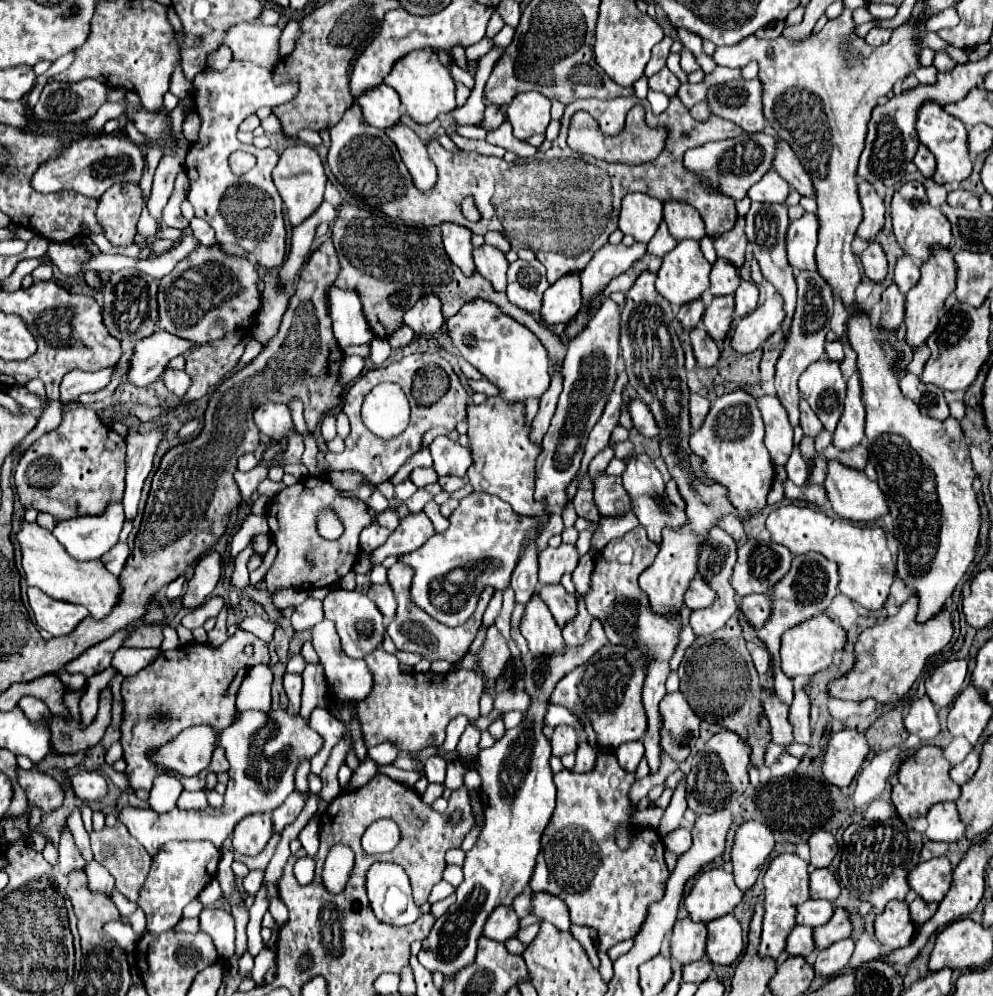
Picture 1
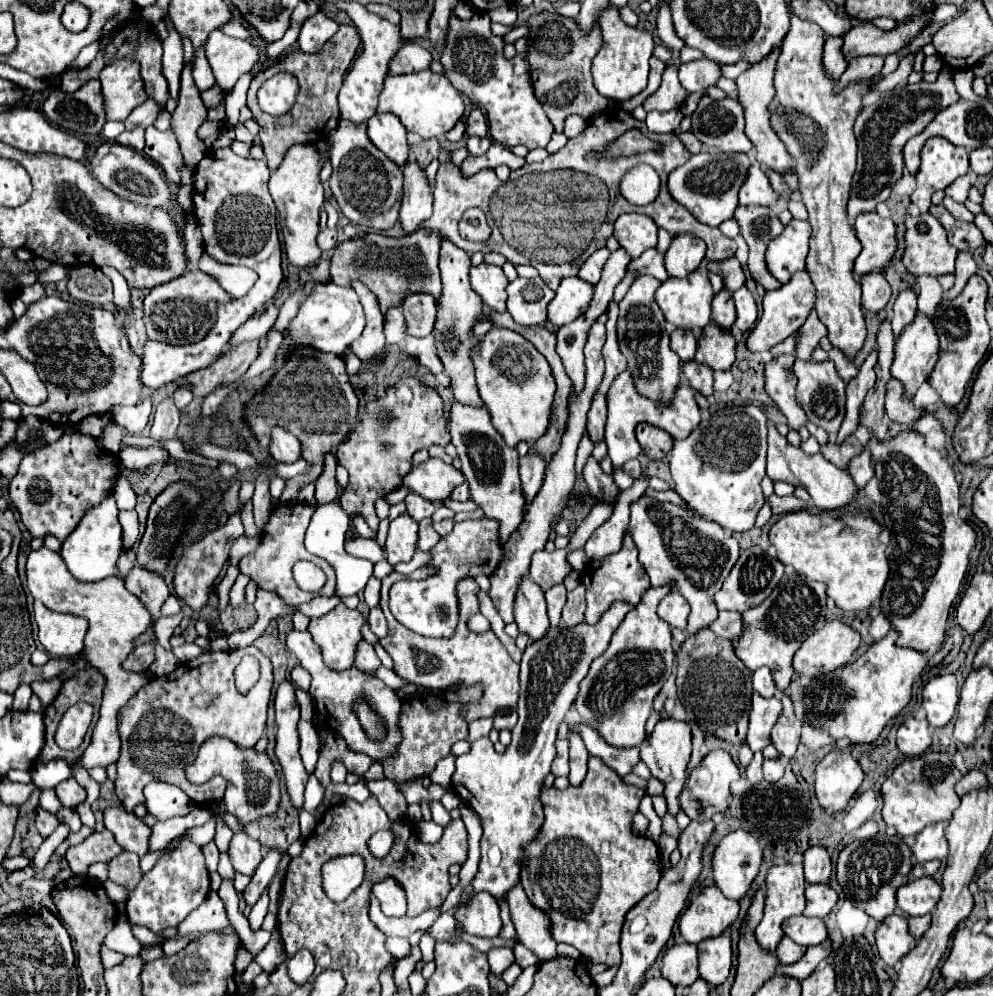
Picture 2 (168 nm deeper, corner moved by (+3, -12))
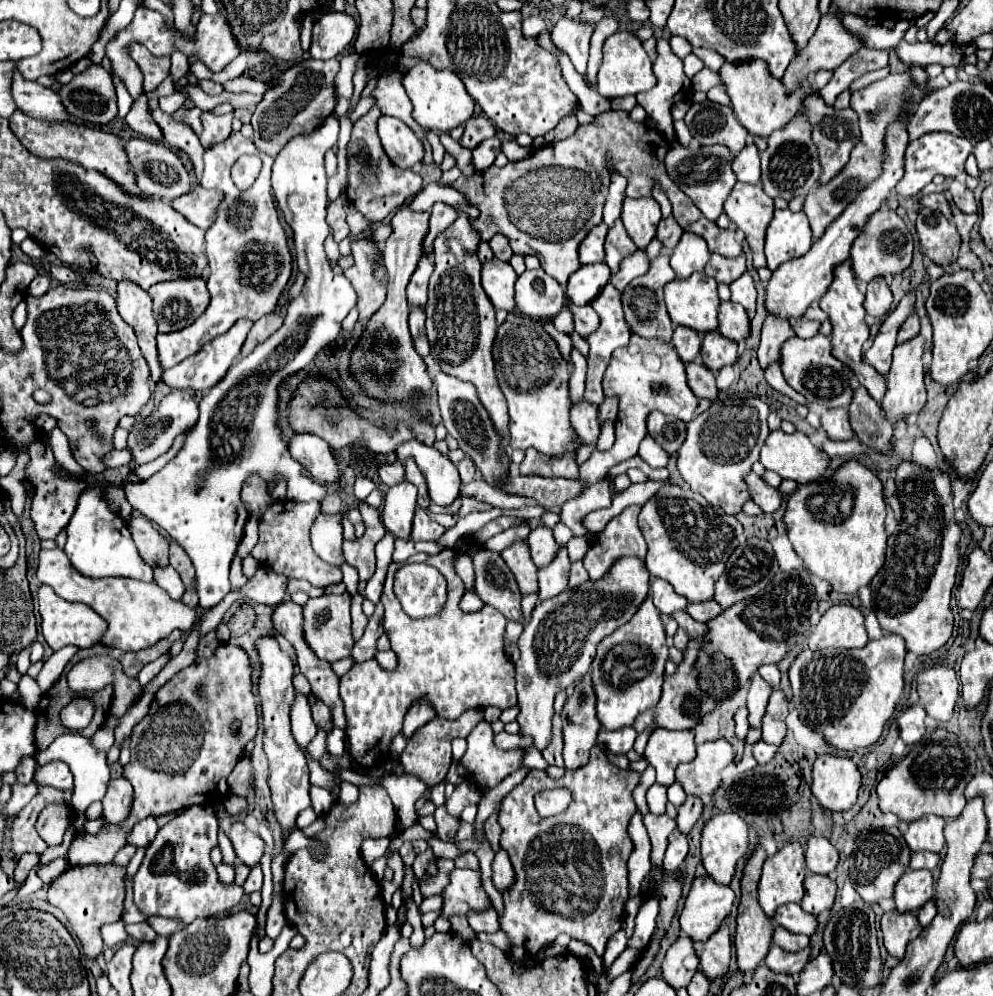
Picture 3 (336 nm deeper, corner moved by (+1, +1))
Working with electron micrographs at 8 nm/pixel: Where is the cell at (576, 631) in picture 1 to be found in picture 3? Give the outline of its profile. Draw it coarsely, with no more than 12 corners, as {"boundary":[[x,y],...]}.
{"boundary":[[574,561],[570,569],[570,587],[578,587],[586,579],[582,561]]}

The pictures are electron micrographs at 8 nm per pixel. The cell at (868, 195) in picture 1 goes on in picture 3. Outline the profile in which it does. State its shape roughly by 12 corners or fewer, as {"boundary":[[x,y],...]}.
{"boundary":[[880,209],[854,241],[862,283],[906,271],[914,239],[894,211]]}

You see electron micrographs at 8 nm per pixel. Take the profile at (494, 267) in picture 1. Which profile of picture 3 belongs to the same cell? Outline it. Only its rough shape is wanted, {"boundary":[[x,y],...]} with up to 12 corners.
{"boundary":[[492,259],[482,267],[482,287],[496,309],[514,309],[516,271]]}

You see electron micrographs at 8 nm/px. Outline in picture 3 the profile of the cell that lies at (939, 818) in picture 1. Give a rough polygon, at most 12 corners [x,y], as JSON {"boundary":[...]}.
{"boundary":[[936,815],[912,821],[904,841],[912,853],[940,853],[946,821]]}

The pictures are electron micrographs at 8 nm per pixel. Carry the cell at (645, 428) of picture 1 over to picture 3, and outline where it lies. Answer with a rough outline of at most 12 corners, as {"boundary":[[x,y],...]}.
{"boundary":[[652,411],[648,435],[668,453],[686,439],[686,423]]}

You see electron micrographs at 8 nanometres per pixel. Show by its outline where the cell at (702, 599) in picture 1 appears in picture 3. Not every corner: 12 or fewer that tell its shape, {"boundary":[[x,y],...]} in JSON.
{"boundary":[[654,579],[650,589],[656,609],[672,615],[688,601],[666,583]]}

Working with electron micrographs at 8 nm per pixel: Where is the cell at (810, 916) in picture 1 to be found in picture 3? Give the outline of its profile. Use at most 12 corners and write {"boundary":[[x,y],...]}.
{"boundary":[[798,903],[778,907],[774,923],[788,931],[812,935],[816,917]]}

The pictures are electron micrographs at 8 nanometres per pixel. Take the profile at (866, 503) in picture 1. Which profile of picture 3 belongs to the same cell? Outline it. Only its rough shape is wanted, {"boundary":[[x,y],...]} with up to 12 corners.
{"boundary":[[772,431],[760,463],[782,479],[812,483],[828,457],[804,433]]}

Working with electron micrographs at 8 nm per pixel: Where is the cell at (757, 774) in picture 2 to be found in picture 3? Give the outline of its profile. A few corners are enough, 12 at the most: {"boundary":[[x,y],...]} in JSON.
{"boundary":[[746,743],[742,759],[736,763],[738,771],[756,767],[752,747]]}

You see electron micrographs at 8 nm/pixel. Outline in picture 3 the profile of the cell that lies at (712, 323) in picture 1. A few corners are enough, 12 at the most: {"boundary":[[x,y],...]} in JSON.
{"boundary":[[716,331],[704,335],[700,359],[710,371],[736,363],[738,345]]}

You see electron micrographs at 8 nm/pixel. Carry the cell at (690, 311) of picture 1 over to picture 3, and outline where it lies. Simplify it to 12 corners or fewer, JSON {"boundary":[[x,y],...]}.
{"boundary":[[676,327],[672,345],[684,363],[696,359],[700,335]]}

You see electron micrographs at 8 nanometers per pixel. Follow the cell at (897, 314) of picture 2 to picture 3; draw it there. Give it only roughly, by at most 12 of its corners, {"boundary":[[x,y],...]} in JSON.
{"boundary":[[914,313],[898,331],[898,343],[920,333],[920,321]]}

